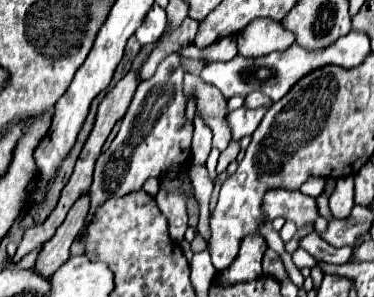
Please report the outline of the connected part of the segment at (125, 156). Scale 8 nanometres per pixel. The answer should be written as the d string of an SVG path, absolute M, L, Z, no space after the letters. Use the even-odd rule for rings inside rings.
M170 54L154 72L150 80L138 84L132 104L128 106L122 126L110 148L96 160L94 180L90 186L90 210L80 228L74 244L70 246L70 254L84 254L84 234L88 224L94 220L96 208L108 198L126 196L130 192L142 190L148 178L160 178L166 172L186 168L190 162L190 144L192 144L192 122L186 120L186 94L182 88L184 70L180 68L180 56Z

